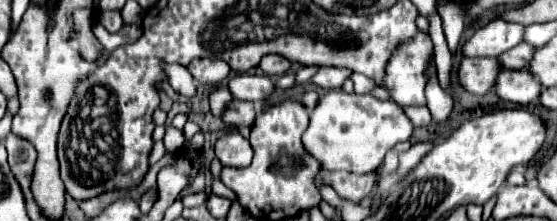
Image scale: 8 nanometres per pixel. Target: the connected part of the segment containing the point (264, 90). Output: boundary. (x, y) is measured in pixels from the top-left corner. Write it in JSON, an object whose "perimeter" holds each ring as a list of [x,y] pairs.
{"perimeter":[[[242,73],[236,75],[228,81],[228,89],[234,95],[234,99],[242,99],[242,101],[264,101],[268,99],[274,89],[276,83],[266,77],[266,75],[254,75],[254,73]]]}

